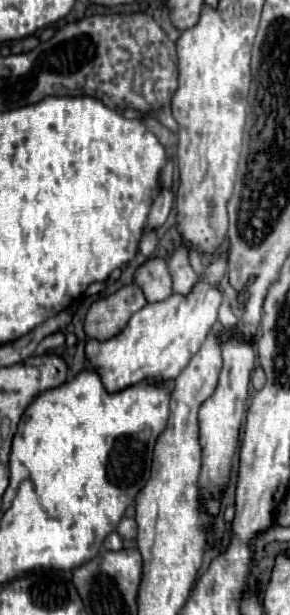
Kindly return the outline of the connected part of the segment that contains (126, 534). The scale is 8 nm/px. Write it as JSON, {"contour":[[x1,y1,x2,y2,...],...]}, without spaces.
{"contour":[[124,517,120,523,118,523,118,535,124,537,124,539,134,539,136,537,136,521,134,519,128,519]]}

